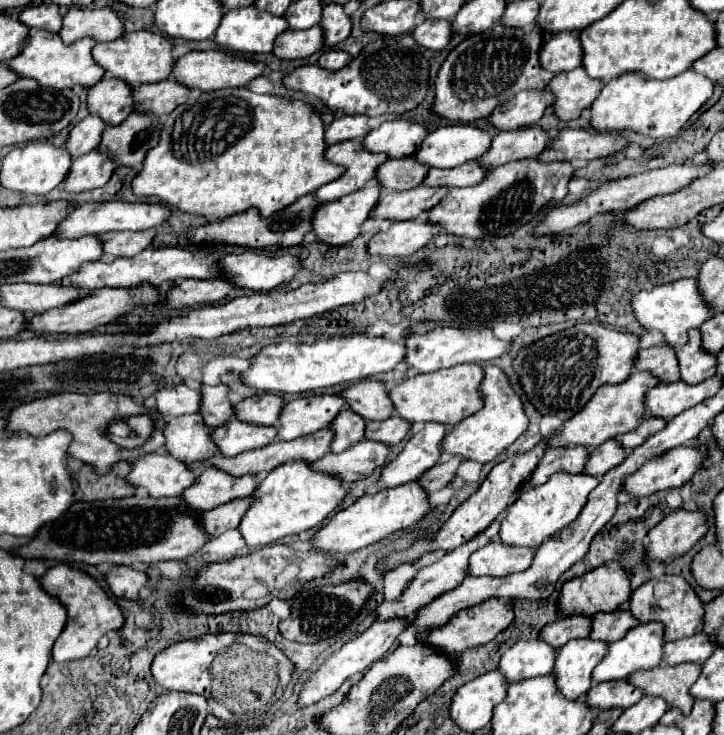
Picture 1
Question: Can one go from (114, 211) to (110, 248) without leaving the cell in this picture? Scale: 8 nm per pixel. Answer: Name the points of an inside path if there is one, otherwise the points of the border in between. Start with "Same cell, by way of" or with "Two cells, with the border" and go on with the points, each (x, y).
Two cells, with the border (99, 237), (106, 231), (139, 231), (157, 228)

